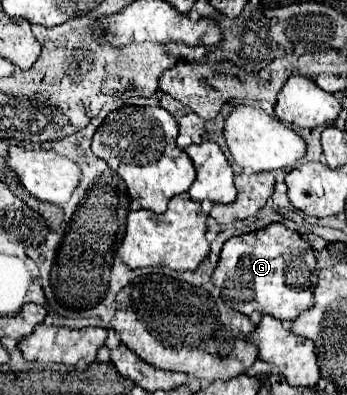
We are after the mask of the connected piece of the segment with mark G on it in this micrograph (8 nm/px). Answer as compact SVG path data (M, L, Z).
M272 223L260 231L228 239L212 273L212 283L220 289L222 299L244 315L258 311L280 321L294 321L314 301L312 291L318 283L314 251L296 231L286 229L282 223Z

